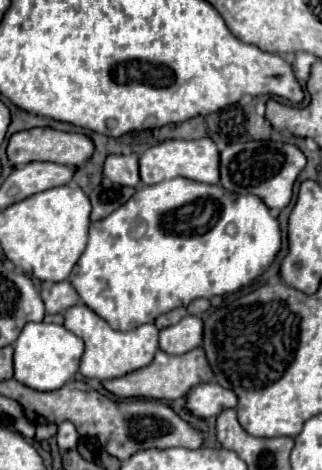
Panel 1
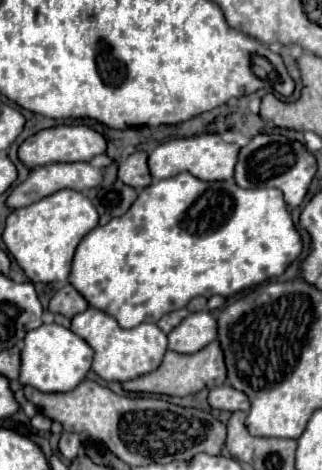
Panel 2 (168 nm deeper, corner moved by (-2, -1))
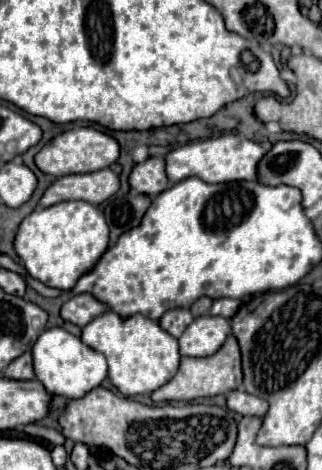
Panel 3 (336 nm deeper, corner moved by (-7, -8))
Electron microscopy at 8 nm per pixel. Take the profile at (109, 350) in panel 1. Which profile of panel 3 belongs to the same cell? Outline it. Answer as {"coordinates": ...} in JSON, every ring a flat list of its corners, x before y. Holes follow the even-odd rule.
{"coordinates":[[107,310,95,320,91,320,81,334,83,344,101,352,109,364,109,380,123,396,151,394,165,382,169,382,179,368,179,344,177,340,163,332,159,324,141,314,121,320,119,314]]}

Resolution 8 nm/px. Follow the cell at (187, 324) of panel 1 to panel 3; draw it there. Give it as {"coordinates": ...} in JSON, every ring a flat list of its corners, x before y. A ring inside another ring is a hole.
{"coordinates":[[211,314,199,316,179,338,181,356,211,356,221,348,229,332,231,326,227,318]]}

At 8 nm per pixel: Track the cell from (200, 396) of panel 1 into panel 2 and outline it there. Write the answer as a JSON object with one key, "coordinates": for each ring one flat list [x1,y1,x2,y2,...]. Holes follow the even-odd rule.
{"coordinates":[[220,385,210,389,208,401,214,409,220,411,248,411,250,409,250,399,246,393,234,389,232,385]]}

